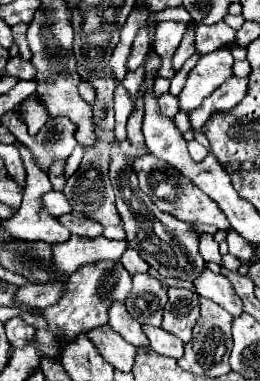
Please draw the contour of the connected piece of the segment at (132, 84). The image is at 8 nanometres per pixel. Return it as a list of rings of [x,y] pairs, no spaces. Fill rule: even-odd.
[[[146,61],[138,67],[138,69],[134,69],[134,71],[128,71],[128,75],[126,75],[126,81],[122,83],[126,89],[128,89],[128,93],[130,93],[130,97],[132,97],[132,101],[136,101],[136,93],[138,93],[138,87],[142,85],[142,81],[144,81],[144,71],[146,71]]]

